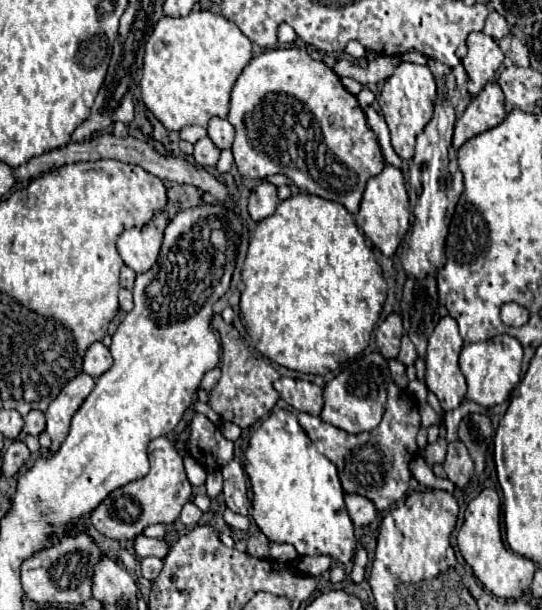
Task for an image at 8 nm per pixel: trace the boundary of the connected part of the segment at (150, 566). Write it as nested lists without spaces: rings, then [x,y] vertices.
[[[145,557],[145,559],[141,559],[141,575],[145,579],[155,581],[157,575],[161,573],[161,569],[163,569],[163,561],[161,559],[157,559],[157,557]]]

